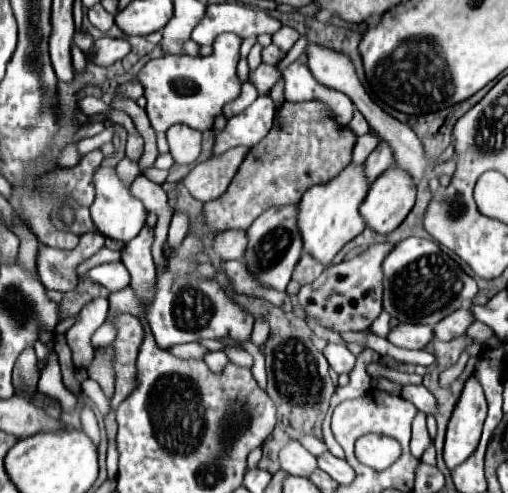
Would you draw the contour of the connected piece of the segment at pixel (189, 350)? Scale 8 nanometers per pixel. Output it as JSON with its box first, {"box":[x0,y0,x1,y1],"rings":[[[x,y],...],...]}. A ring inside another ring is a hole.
{"box":[170,343,208,359],"rings":[[[186,343],[186,345],[176,345],[174,349],[170,349],[170,353],[174,353],[180,359],[204,359],[208,349],[202,347],[200,343]]]}

